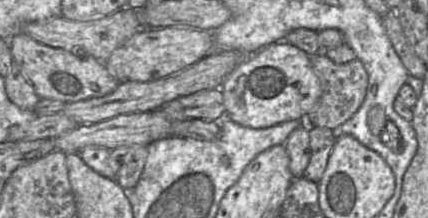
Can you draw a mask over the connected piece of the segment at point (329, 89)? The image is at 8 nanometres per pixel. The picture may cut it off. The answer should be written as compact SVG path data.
M323 51L309 55L309 58L320 80L322 93L306 115L306 122L310 128L326 127L333 130L349 120L362 105L367 92L368 75L358 58L337 64L330 60Z

